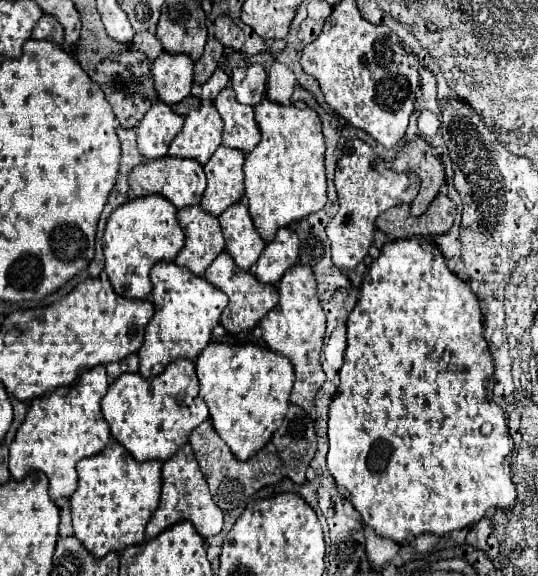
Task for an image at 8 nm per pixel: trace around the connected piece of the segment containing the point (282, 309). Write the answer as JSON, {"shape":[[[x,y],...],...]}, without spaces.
{"shape":[[[296,264],[288,268],[288,272],[284,272],[282,280],[278,282],[278,292],[280,292],[280,302],[260,322],[262,338],[270,350],[280,352],[292,360],[296,382],[290,394],[290,402],[310,412],[314,396],[326,380],[320,368],[320,350],[322,350],[322,340],[326,332],[326,316],[316,296],[316,278],[312,268],[304,264]]]}

